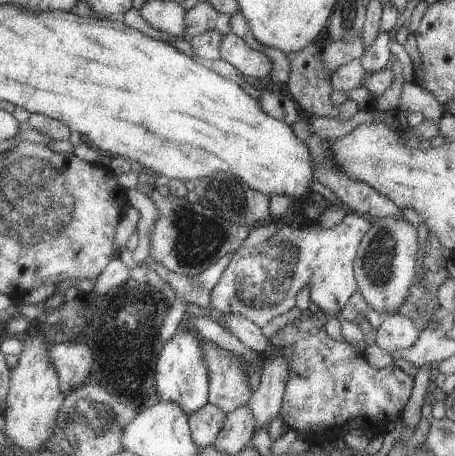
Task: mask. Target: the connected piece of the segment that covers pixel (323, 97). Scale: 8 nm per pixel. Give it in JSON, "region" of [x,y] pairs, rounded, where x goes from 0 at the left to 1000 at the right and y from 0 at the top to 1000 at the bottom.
{"region":[[[675,94],[662,110],[629,114],[624,118],[635,134],[633,173],[626,178],[633,208],[637,208],[668,243],[681,248],[686,257],[705,254],[736,261],[738,265],[756,265],[774,257],[787,235],[774,219],[758,219],[745,230],[730,230],[723,215],[723,204],[730,197],[723,180],[725,162],[712,151],[705,140],[699,107],[690,94]]]}

